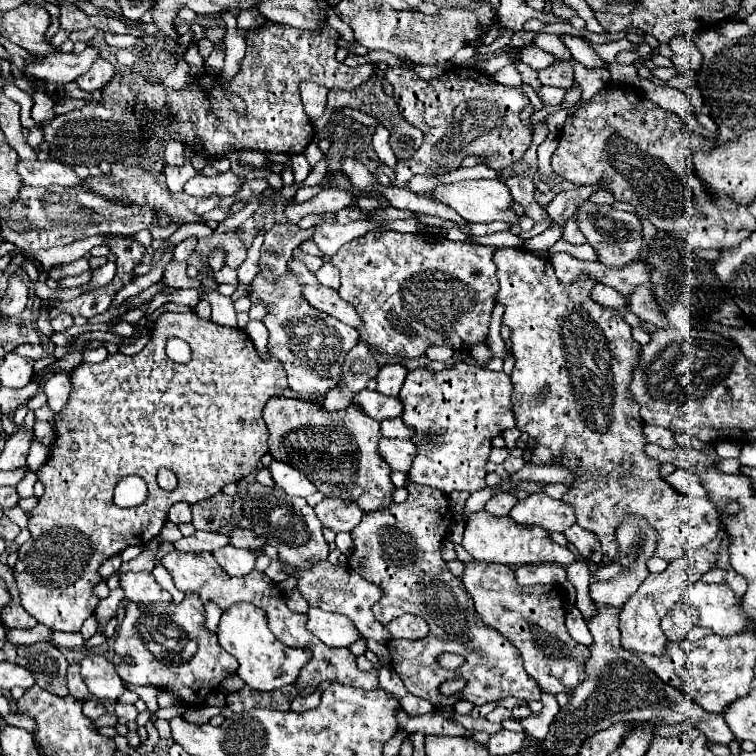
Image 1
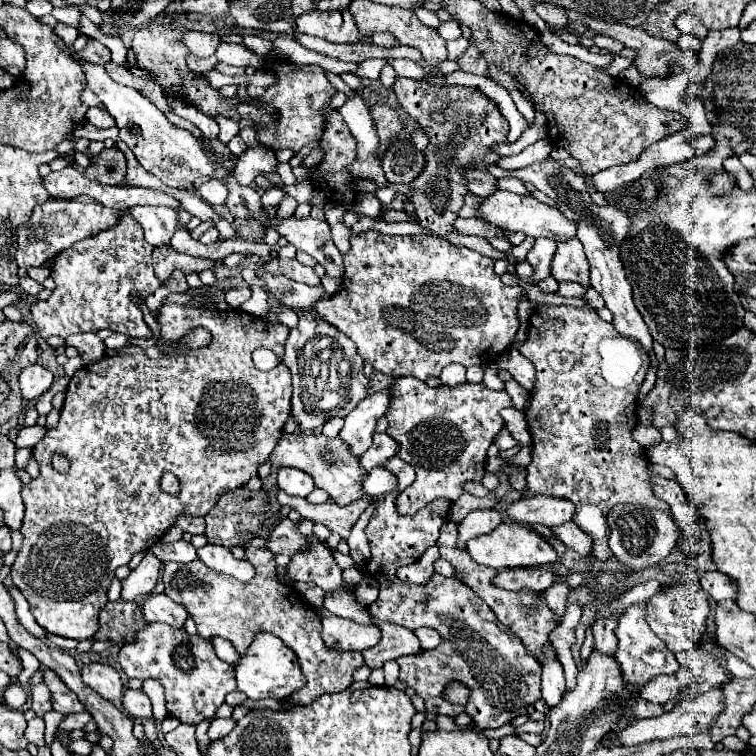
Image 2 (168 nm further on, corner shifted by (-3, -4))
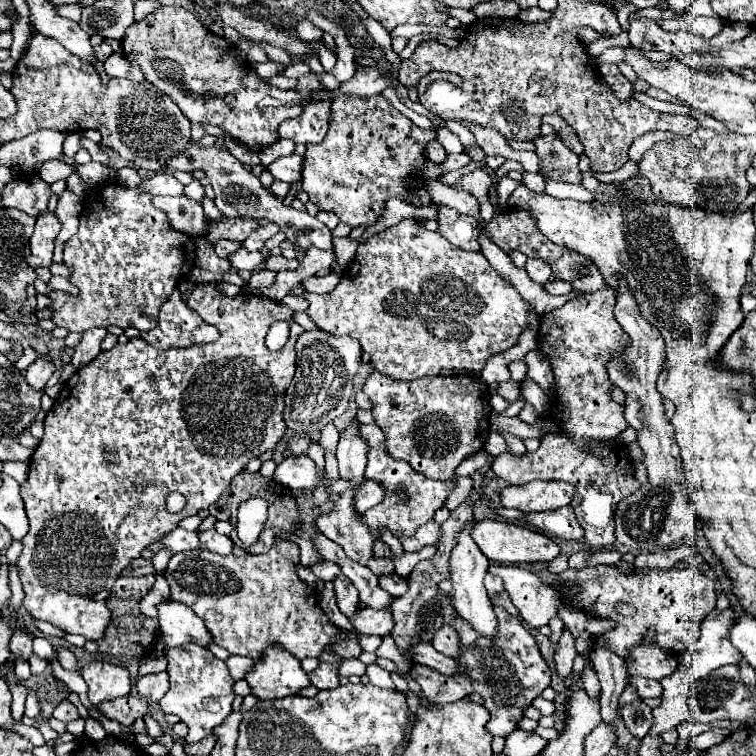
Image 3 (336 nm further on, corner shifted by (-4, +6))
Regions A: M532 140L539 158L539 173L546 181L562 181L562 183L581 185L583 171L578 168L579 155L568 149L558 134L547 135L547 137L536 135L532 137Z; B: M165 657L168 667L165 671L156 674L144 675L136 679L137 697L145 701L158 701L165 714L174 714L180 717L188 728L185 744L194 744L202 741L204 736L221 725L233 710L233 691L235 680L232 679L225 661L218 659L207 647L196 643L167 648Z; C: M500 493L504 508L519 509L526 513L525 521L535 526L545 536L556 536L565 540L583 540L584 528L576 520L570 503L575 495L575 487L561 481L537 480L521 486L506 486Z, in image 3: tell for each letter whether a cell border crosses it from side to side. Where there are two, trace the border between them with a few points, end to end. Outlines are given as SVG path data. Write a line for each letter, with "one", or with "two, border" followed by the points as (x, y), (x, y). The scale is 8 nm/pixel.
A: one
B: two, border (165, 671), (168, 678), (168, 687), (159, 701)
C: two, border (569, 505), (560, 506), (553, 510), (533, 511), (526, 514)

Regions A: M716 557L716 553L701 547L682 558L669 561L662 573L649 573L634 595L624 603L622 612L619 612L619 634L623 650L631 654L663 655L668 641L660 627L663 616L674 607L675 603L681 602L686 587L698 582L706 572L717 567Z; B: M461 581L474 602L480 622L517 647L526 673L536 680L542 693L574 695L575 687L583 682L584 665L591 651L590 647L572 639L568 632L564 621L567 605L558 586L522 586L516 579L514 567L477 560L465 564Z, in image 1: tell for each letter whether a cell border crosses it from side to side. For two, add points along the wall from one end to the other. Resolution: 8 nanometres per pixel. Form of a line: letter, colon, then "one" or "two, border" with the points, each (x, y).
A: one
B: one

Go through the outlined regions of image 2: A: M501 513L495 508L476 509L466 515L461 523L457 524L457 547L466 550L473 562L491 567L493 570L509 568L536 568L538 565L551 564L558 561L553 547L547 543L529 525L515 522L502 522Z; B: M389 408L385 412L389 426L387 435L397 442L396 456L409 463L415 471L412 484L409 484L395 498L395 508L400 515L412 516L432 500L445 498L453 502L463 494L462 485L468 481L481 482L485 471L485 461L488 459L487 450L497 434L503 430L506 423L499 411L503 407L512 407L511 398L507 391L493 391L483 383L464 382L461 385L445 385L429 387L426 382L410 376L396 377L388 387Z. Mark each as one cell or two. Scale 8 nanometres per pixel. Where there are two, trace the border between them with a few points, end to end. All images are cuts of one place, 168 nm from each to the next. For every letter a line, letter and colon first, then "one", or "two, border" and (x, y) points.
A: two, border (501, 521), (488, 532), (472, 537), (465, 544), (466, 549)
B: one

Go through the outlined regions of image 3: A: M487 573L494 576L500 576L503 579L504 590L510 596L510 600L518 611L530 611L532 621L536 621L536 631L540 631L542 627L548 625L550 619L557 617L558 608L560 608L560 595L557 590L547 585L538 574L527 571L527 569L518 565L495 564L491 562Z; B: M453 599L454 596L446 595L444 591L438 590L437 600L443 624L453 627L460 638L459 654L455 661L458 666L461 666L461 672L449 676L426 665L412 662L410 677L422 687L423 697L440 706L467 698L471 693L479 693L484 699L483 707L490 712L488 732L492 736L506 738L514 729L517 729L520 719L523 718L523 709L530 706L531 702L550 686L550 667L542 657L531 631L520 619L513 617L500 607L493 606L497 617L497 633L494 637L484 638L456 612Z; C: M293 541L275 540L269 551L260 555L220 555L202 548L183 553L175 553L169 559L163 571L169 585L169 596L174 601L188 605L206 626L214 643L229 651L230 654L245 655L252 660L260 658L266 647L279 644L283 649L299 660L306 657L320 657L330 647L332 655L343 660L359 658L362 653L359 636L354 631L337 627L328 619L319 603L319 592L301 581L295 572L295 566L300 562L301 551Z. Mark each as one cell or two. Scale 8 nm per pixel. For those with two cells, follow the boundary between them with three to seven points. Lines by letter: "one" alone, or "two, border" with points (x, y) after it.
A: one
B: one
C: one

